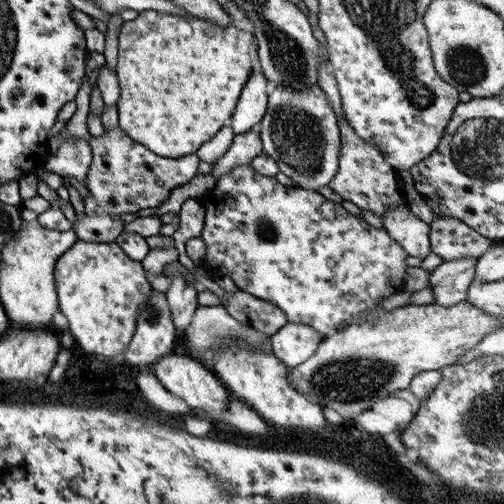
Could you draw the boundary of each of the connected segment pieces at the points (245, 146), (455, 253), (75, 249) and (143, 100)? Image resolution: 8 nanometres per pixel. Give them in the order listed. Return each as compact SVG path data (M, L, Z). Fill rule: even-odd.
M248 130L235 136L227 152L217 160L211 172L214 179L230 174L238 166L250 166L252 160L256 159L263 151L260 130Z
M438 216L429 224L431 252L444 261L472 257L478 260L498 240L480 235L457 218Z
M78 240L55 262L55 285L59 311L66 316L74 342L78 342L86 352L104 354L106 358L122 360L123 352L131 343L139 317L139 308L147 303L153 289L144 276L141 261L132 260L116 242L85 242Z
M143 10L131 21L124 21L121 26L121 32L118 36L118 58L116 58L116 70L118 84L120 87L120 98L116 108L118 110L118 120L120 120L120 129L136 143L143 144L148 150L155 152L158 156L167 158L181 158L181 156L196 152L200 146L210 141L222 127L224 122L232 118L236 104L240 100L240 93L249 79L254 62L258 61L257 41L253 32L250 30L238 28L234 24L229 26L220 26L207 20L202 20L198 16L189 14L189 16L176 16L175 14L166 14L157 10ZM251 50L255 50L252 55Z

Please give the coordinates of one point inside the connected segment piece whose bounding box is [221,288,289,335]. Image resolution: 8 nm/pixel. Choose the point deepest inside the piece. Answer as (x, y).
(265, 316)

